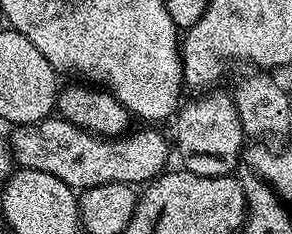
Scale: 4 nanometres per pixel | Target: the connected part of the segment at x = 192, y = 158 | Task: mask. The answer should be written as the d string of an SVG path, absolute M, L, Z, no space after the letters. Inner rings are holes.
M202 92L194 96L190 103L187 101L177 111L172 122L172 125L174 125L172 142L176 147L177 157L178 154L182 157L181 165L200 176L233 175L239 165L240 155L243 153L244 135L240 116L234 107L233 97L229 93L214 93ZM238 153L240 153L239 158ZM234 165L236 165L235 170Z

